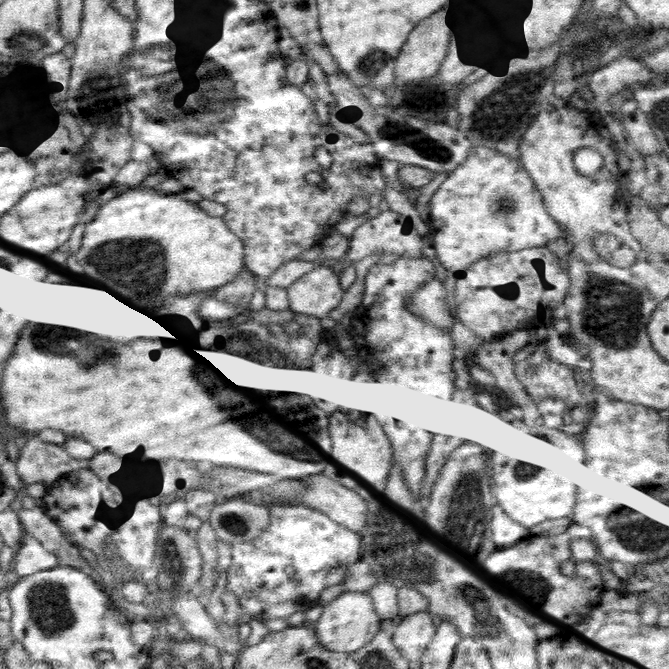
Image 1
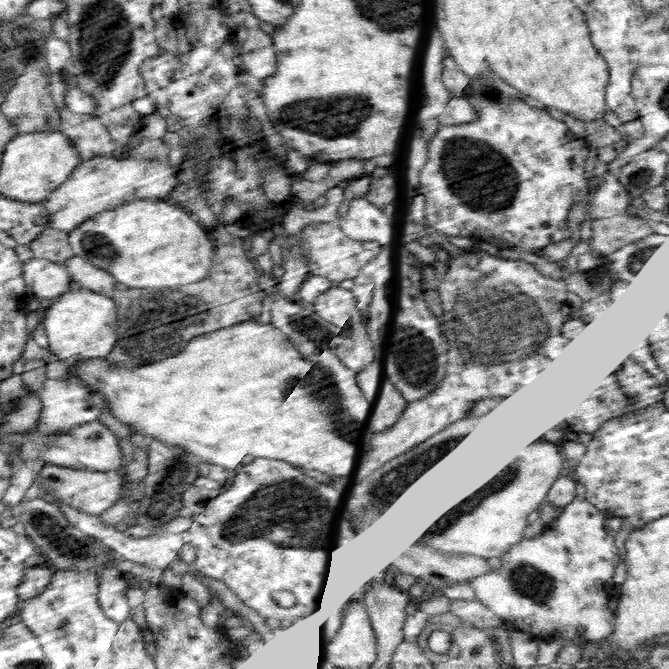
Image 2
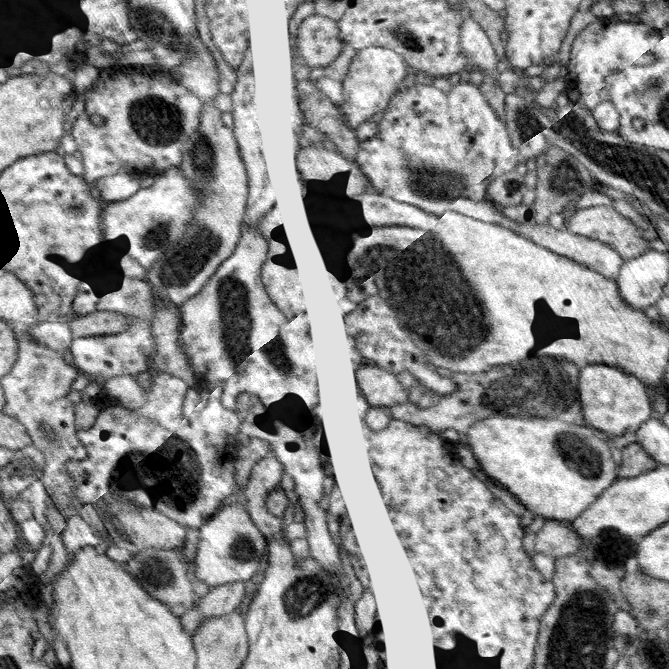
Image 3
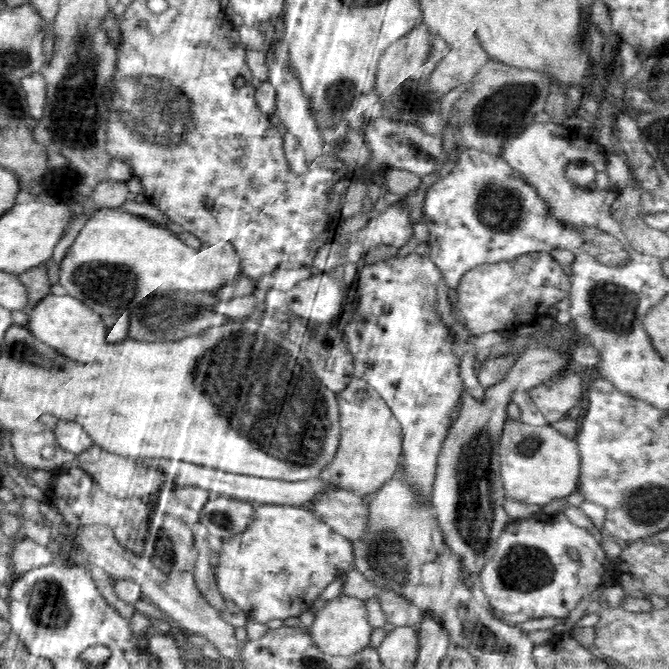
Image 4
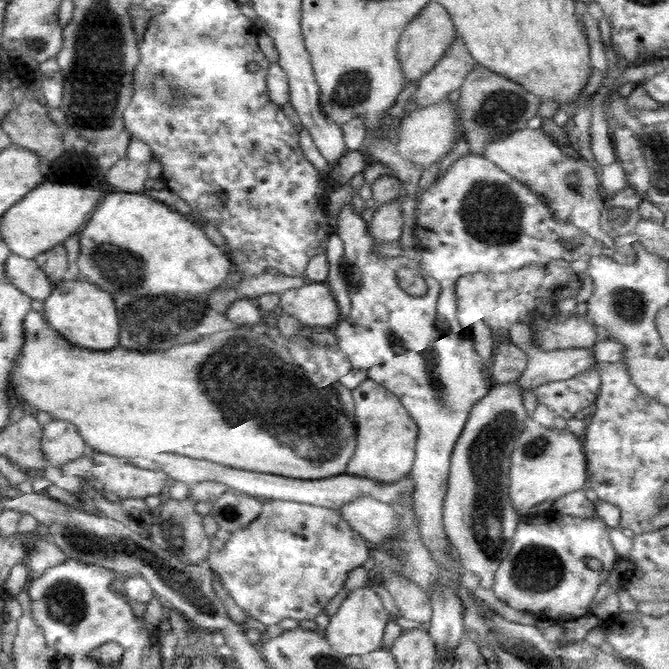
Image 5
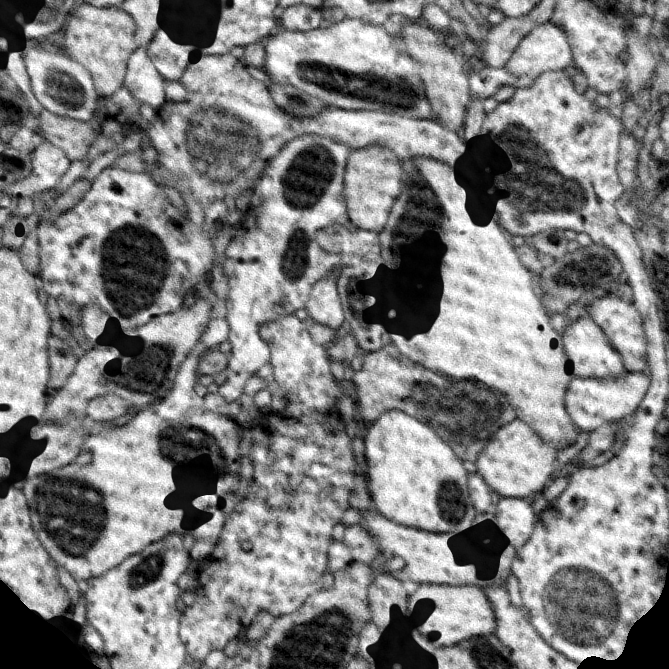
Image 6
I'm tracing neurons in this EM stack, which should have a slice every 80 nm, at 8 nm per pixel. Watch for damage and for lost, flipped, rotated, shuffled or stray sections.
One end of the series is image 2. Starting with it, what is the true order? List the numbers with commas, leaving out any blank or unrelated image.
2, 6, 3, 5, 4, 1

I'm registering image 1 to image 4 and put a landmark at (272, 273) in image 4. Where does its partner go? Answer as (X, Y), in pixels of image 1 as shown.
(273, 267)

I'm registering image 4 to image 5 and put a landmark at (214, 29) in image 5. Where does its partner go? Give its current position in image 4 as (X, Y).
(197, 45)

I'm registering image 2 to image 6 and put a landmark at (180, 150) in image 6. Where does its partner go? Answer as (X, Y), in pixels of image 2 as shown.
(523, 293)

